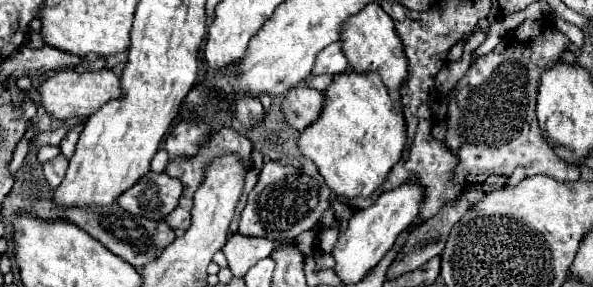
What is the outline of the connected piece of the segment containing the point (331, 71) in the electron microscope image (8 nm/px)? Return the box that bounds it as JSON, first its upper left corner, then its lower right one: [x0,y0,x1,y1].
[311,41,347,75]

